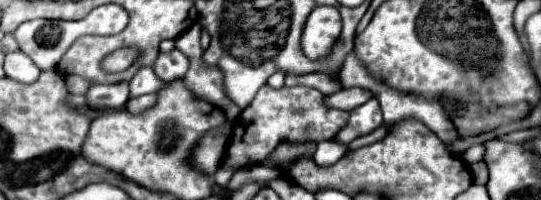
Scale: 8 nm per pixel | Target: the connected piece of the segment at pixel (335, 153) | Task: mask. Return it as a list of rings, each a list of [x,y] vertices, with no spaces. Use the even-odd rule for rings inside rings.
[[[321,141],[317,145],[313,161],[317,167],[329,167],[329,165],[337,163],[345,153],[347,153],[347,145],[341,145],[335,141]]]

